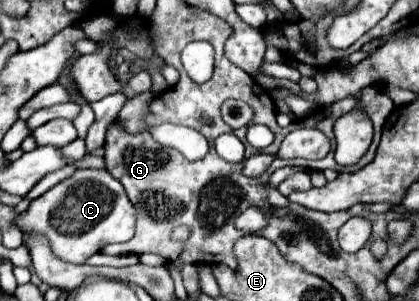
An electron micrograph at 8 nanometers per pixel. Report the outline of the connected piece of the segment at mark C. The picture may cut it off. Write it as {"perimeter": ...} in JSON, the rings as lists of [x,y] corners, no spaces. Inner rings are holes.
{"perimeter":[[[76,170],[68,180],[32,200],[30,208],[16,218],[18,228],[38,228],[48,236],[54,254],[66,262],[84,264],[106,244],[126,242],[134,236],[136,210],[128,200],[124,186],[106,170]]]}

